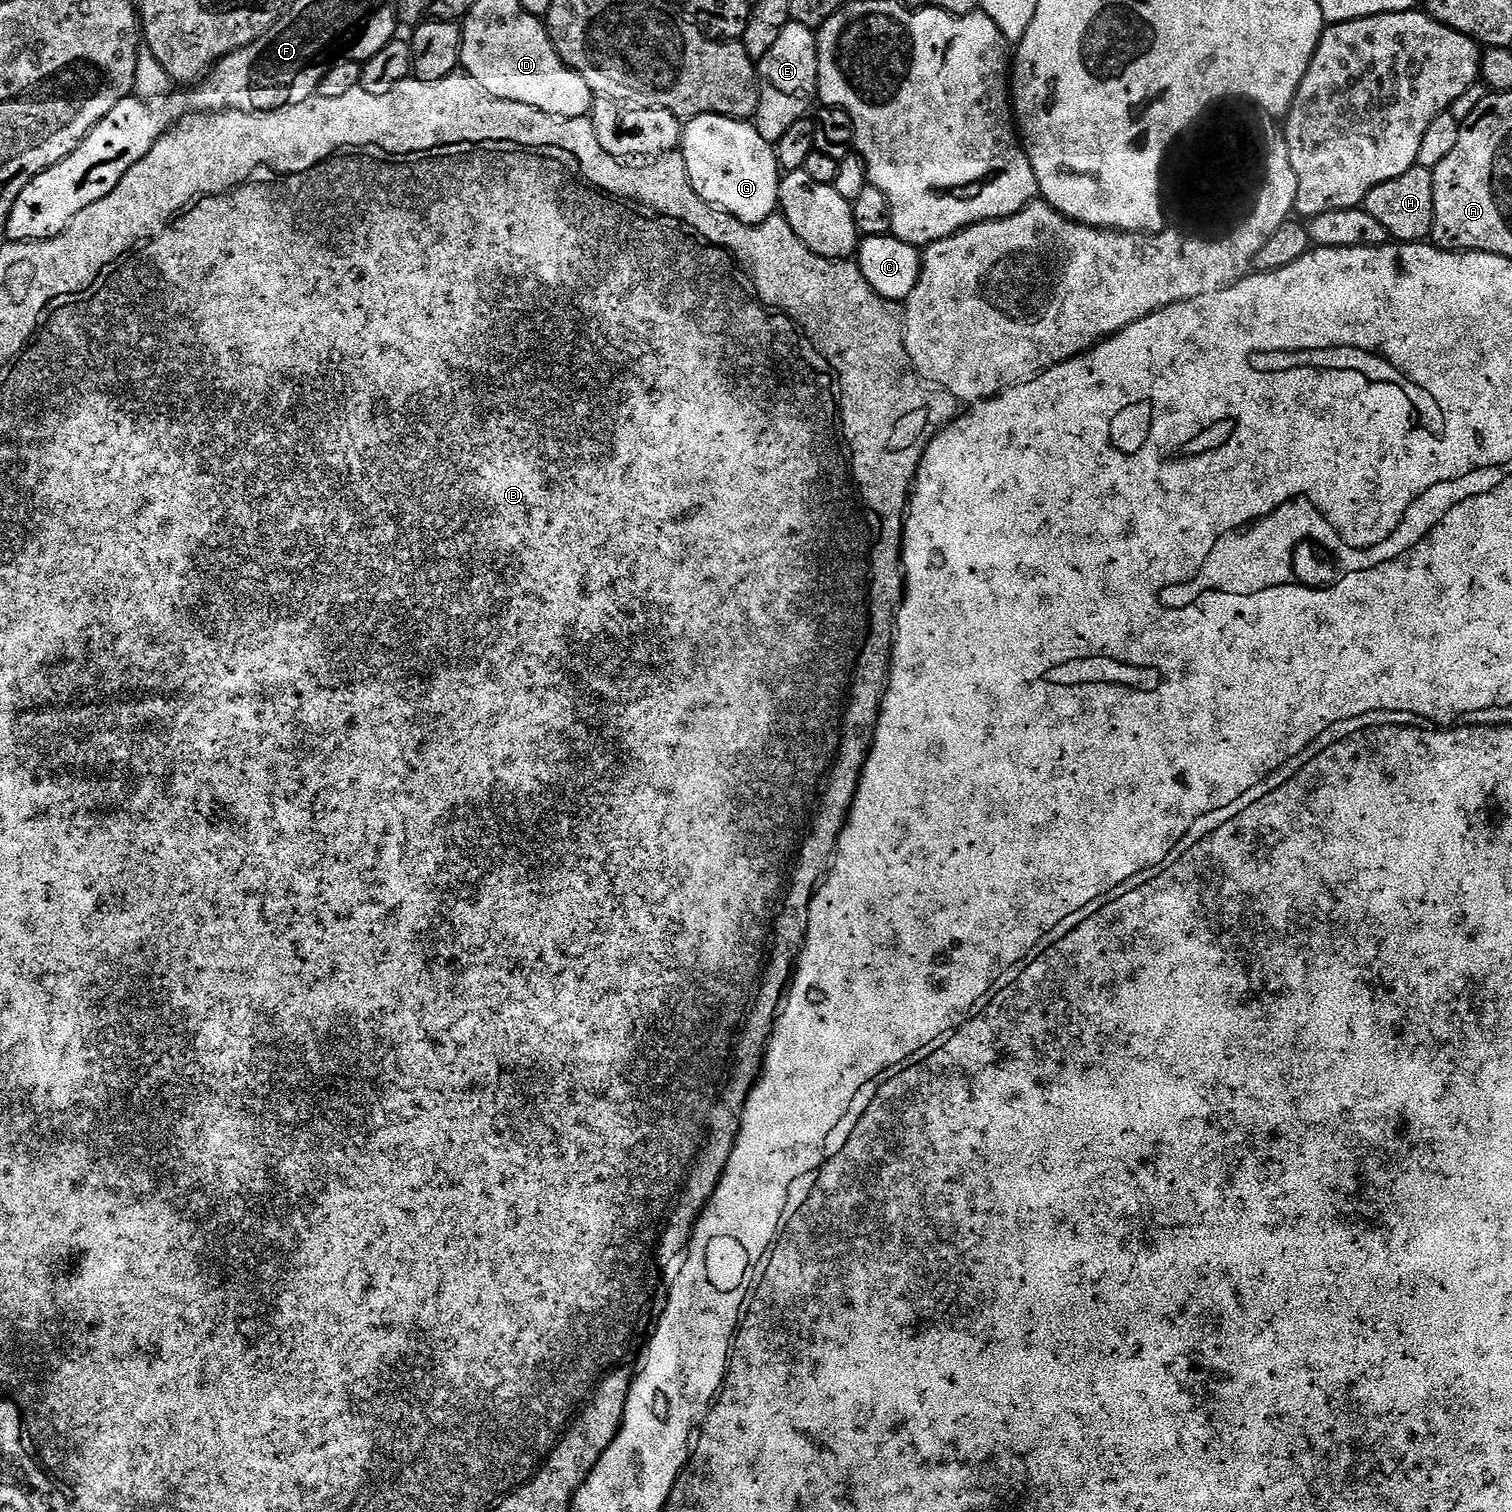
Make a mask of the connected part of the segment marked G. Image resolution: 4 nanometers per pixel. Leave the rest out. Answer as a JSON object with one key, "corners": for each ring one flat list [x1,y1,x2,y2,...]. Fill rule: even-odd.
{"corners":[[702,114,683,125,679,151,684,153,690,186,694,186,698,198,707,204,719,208,721,212,729,212,744,224,760,224,766,218,777,215,782,179,780,163,774,145,758,134,755,123,718,114]]}

